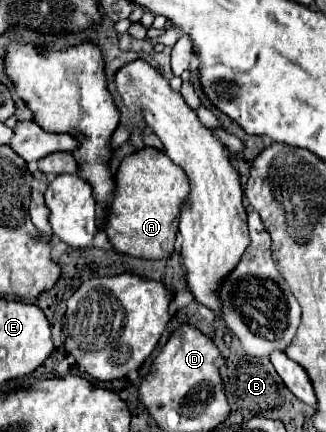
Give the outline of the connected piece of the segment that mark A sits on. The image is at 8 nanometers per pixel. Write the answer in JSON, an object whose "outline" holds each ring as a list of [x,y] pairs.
{"outline":[[[145,147],[121,161],[115,181],[117,193],[107,219],[107,237],[113,249],[141,259],[163,259],[171,255],[177,237],[179,211],[183,203],[187,203],[187,173],[163,151]]]}

